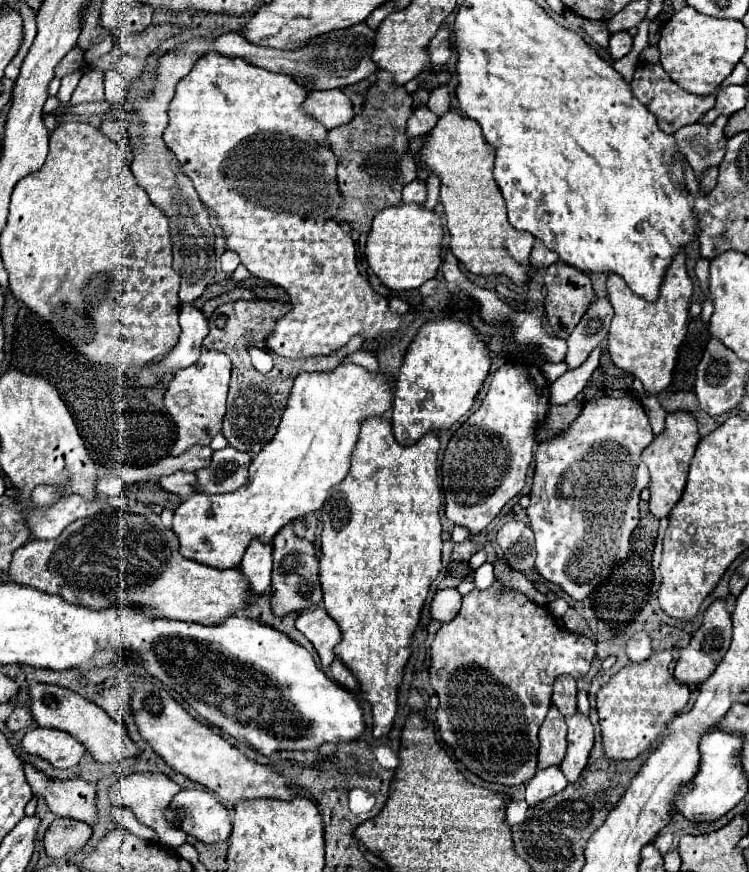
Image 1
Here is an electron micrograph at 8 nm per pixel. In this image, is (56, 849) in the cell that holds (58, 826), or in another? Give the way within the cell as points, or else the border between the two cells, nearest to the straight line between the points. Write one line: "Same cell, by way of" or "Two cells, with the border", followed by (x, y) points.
Same cell, by way of (57, 838)

